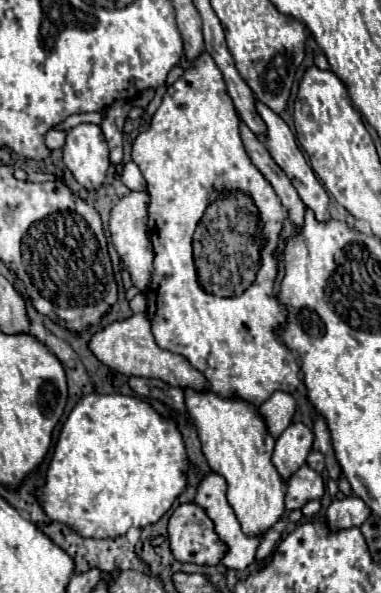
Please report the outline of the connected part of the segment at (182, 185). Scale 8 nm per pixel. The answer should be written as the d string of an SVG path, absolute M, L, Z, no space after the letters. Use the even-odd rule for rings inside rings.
M203 52L197 64L183 72L183 76L173 82L161 106L151 118L151 126L147 132L141 132L133 142L133 162L139 166L149 194L149 220L147 230L155 252L153 264L153 278L151 290L145 292L147 296L147 316L151 320L151 328L155 340L161 348L185 356L191 366L195 366L211 384L211 390L219 396L239 396L253 404L263 404L273 392L283 390L291 394L299 384L299 362L297 356L283 344L279 338L279 328L287 322L287 308L279 302L275 294L275 280L277 280L277 244L281 240L283 224L285 224L285 210L273 192L271 184L263 178L259 168L247 158L247 150L243 150L243 140L239 138L239 116L235 106L231 106L231 98L227 98L227 86L223 86L223 76L211 56ZM225 176L225 190L243 190L249 192L259 208L259 230L257 236L262 241L261 270L257 273L255 286L245 290L239 298L215 298L211 294L203 294L193 259L193 234L195 224L201 220L207 204L217 198L219 188L223 186Z

